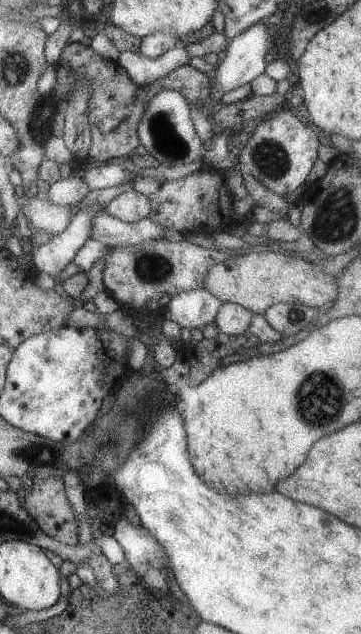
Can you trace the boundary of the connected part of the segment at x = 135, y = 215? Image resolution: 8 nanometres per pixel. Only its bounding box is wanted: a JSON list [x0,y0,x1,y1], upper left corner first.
[105,189,149,222]

